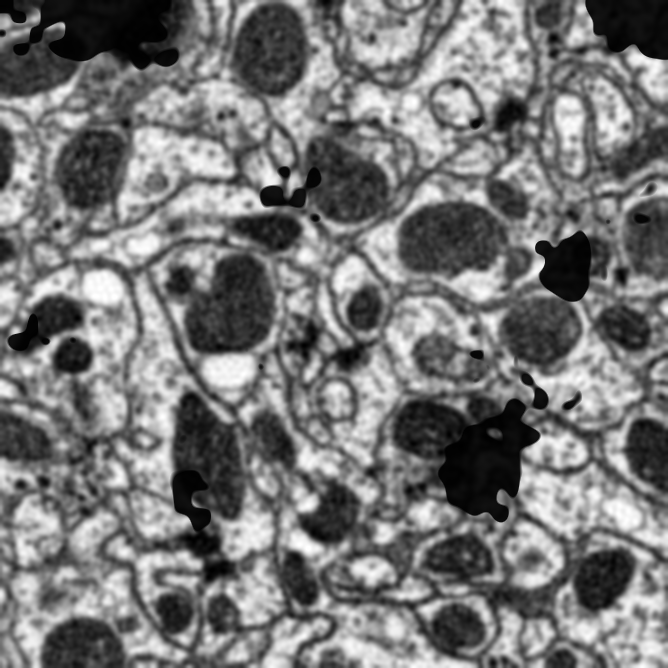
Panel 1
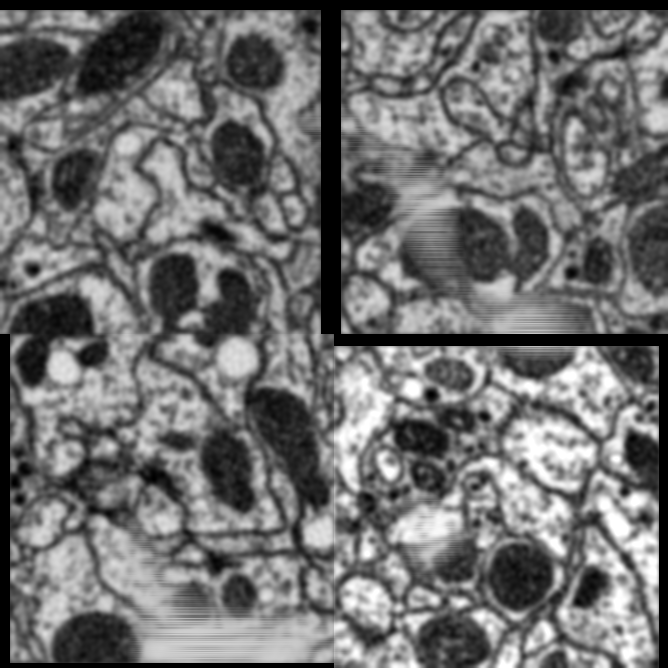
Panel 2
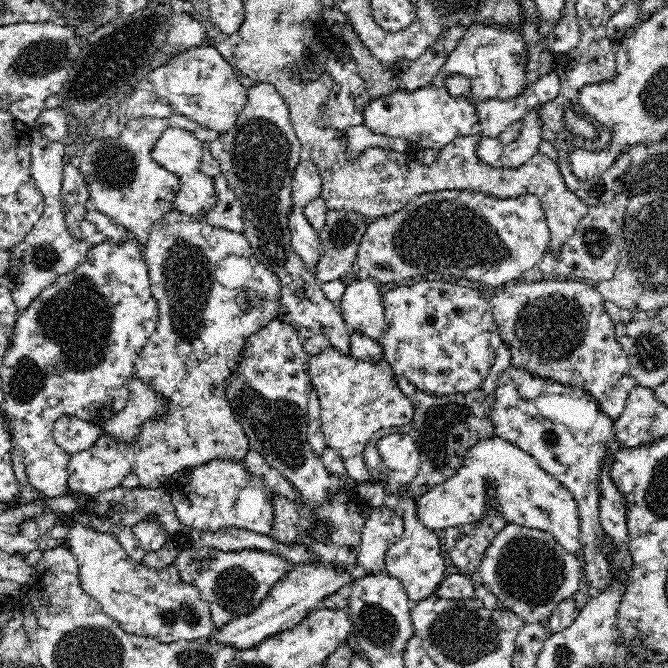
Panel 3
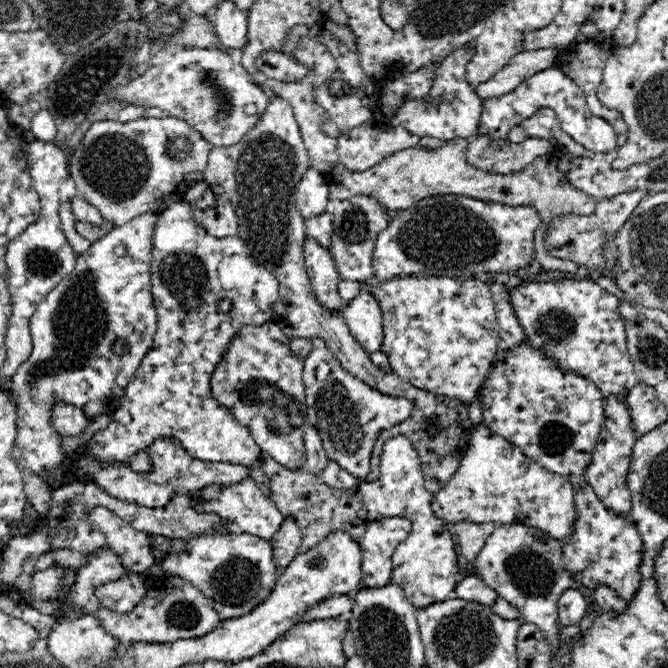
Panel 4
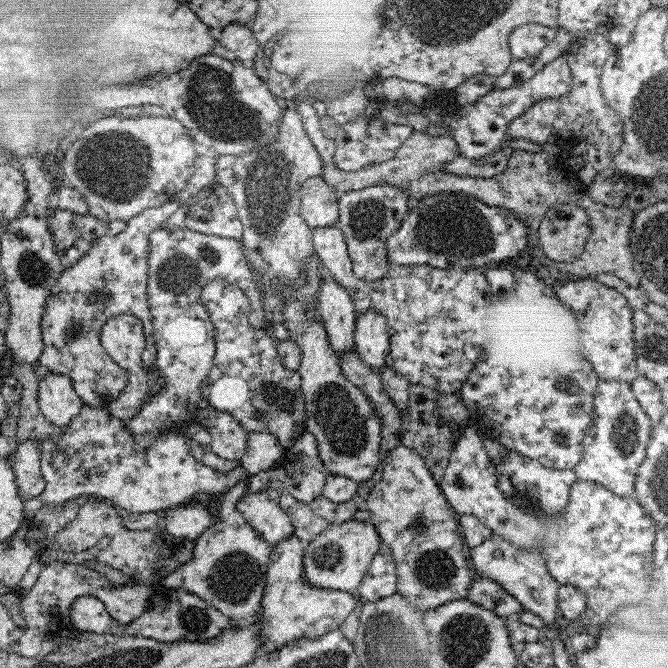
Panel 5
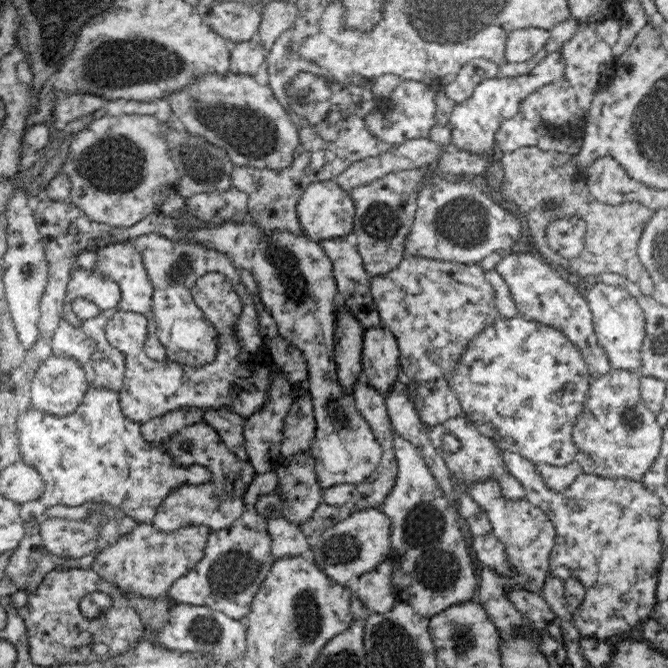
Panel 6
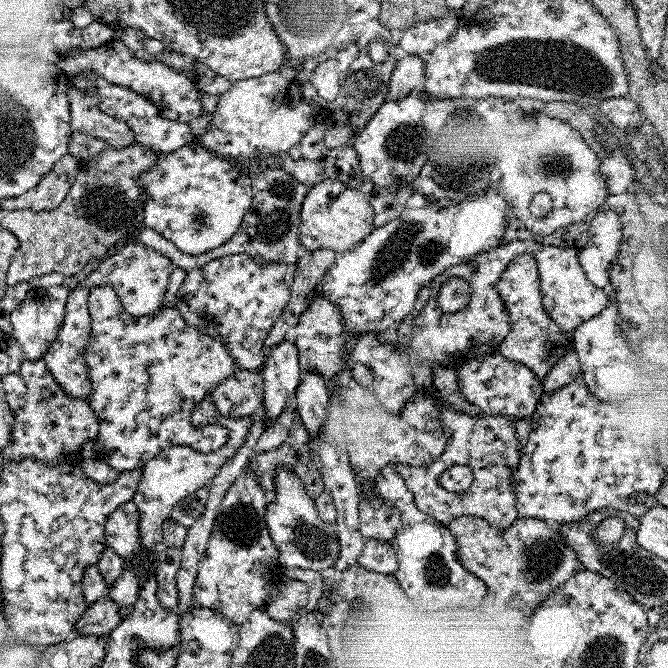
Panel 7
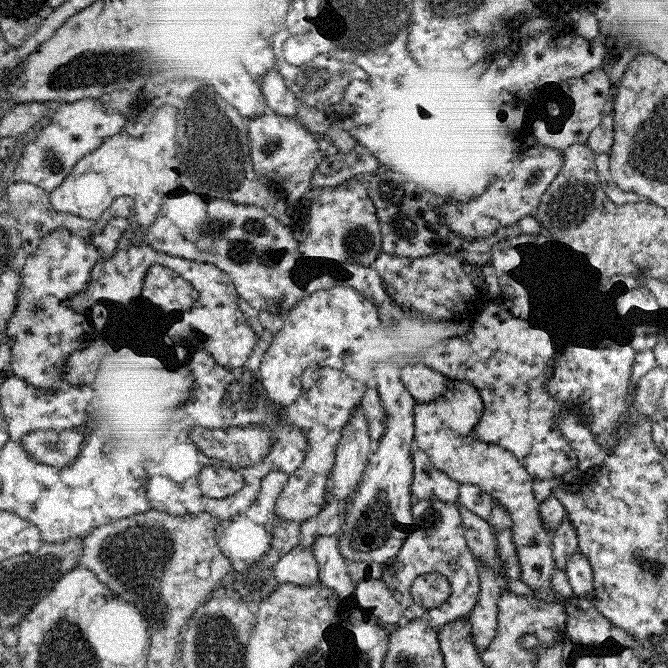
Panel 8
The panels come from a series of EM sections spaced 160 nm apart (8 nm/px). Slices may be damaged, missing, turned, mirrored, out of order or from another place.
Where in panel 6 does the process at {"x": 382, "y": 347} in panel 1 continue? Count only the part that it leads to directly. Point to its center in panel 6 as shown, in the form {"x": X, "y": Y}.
{"x": 297, "y": 282}

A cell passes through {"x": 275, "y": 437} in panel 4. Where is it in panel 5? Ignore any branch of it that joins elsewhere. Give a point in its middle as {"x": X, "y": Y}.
{"x": 248, "y": 380}

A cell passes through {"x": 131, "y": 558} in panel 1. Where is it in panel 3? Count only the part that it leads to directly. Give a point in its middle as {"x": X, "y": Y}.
{"x": 142, "y": 601}

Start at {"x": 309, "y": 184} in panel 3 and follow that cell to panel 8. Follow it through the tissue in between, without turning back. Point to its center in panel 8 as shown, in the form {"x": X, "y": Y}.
{"x": 339, "y": 225}

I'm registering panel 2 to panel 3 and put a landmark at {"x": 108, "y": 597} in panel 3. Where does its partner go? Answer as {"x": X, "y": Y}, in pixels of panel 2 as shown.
{"x": 118, "y": 592}

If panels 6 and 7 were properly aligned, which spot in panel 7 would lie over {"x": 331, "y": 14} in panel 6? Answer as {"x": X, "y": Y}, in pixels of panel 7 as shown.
{"x": 336, "y": 14}

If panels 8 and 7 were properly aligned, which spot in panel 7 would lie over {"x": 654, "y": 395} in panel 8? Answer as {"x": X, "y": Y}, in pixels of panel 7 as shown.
{"x": 13, "y": 395}

